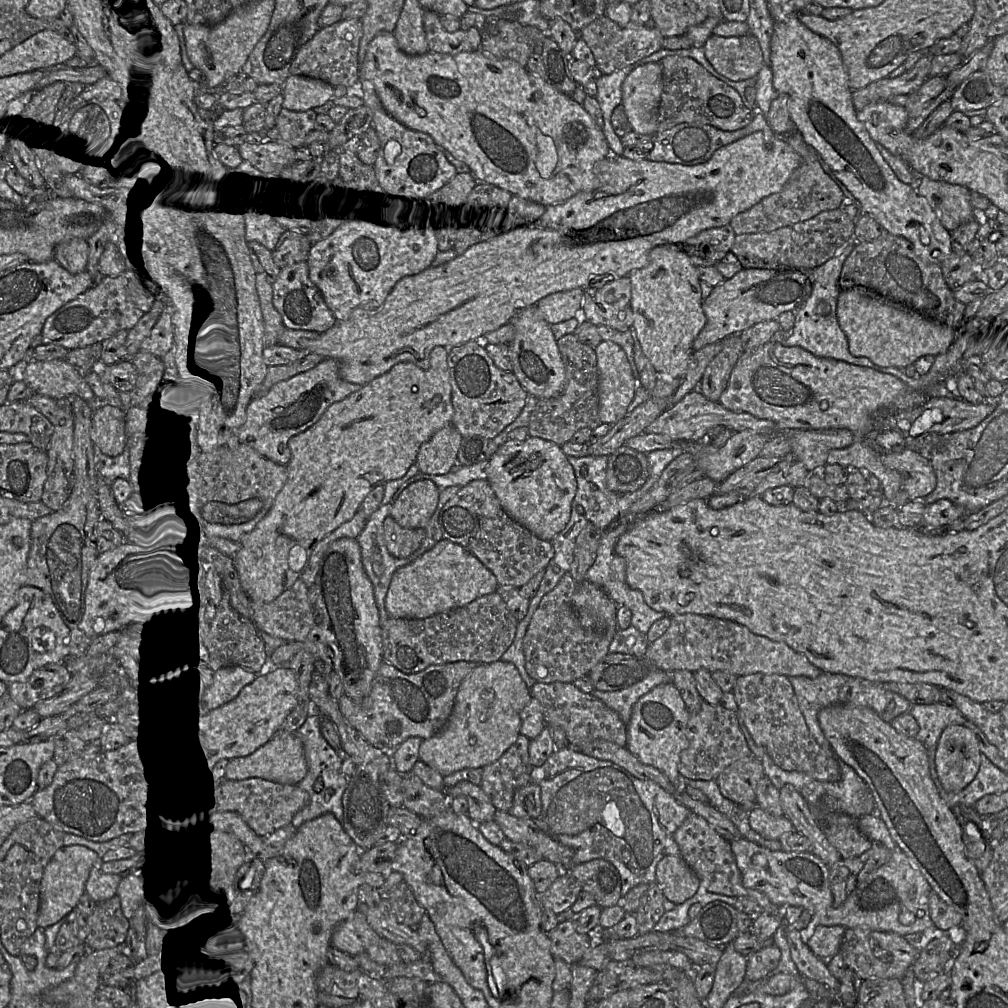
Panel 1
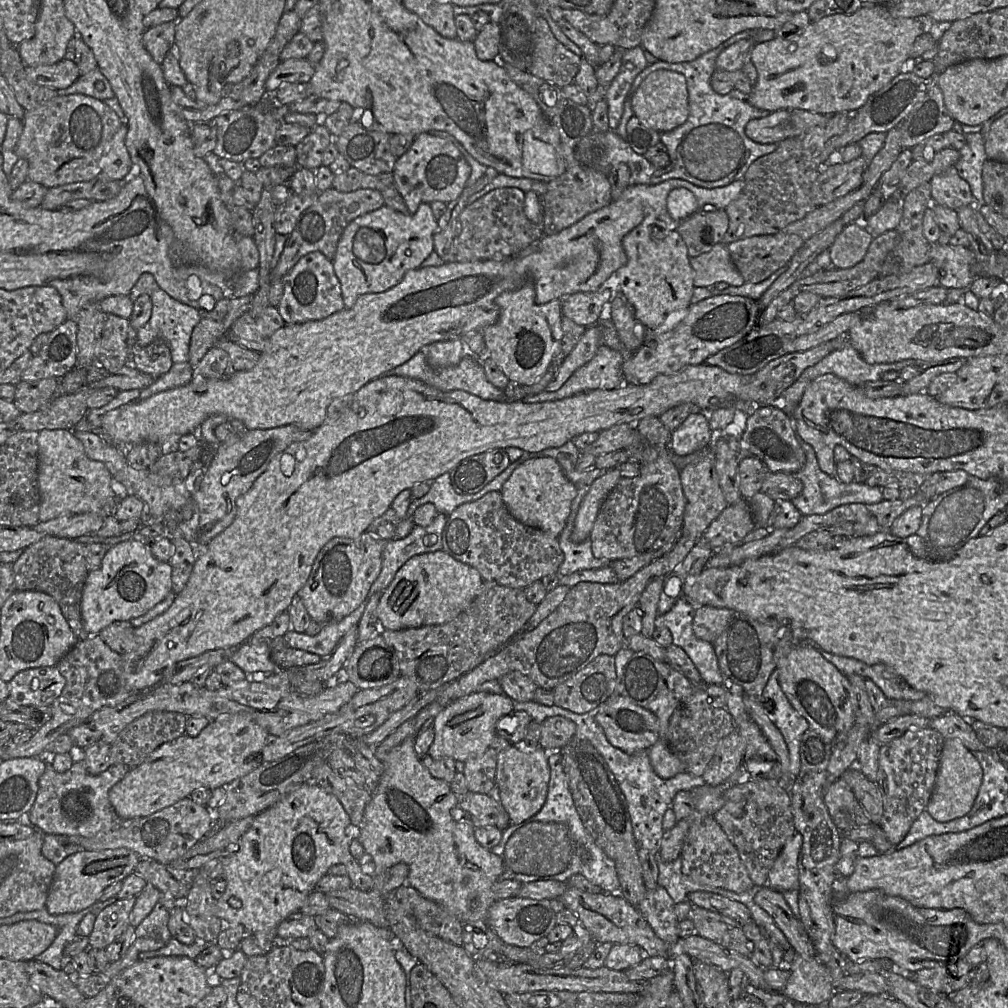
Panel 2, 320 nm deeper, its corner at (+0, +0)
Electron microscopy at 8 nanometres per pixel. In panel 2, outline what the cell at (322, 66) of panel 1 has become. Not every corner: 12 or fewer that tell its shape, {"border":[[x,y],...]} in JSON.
{"border":[[306,58],[280,61],[265,82],[272,92],[307,83],[315,72]]}

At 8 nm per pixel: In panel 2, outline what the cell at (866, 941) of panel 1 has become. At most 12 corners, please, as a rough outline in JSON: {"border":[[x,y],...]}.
{"border":[[960,959],[907,975],[952,995],[969,985],[973,966]]}

